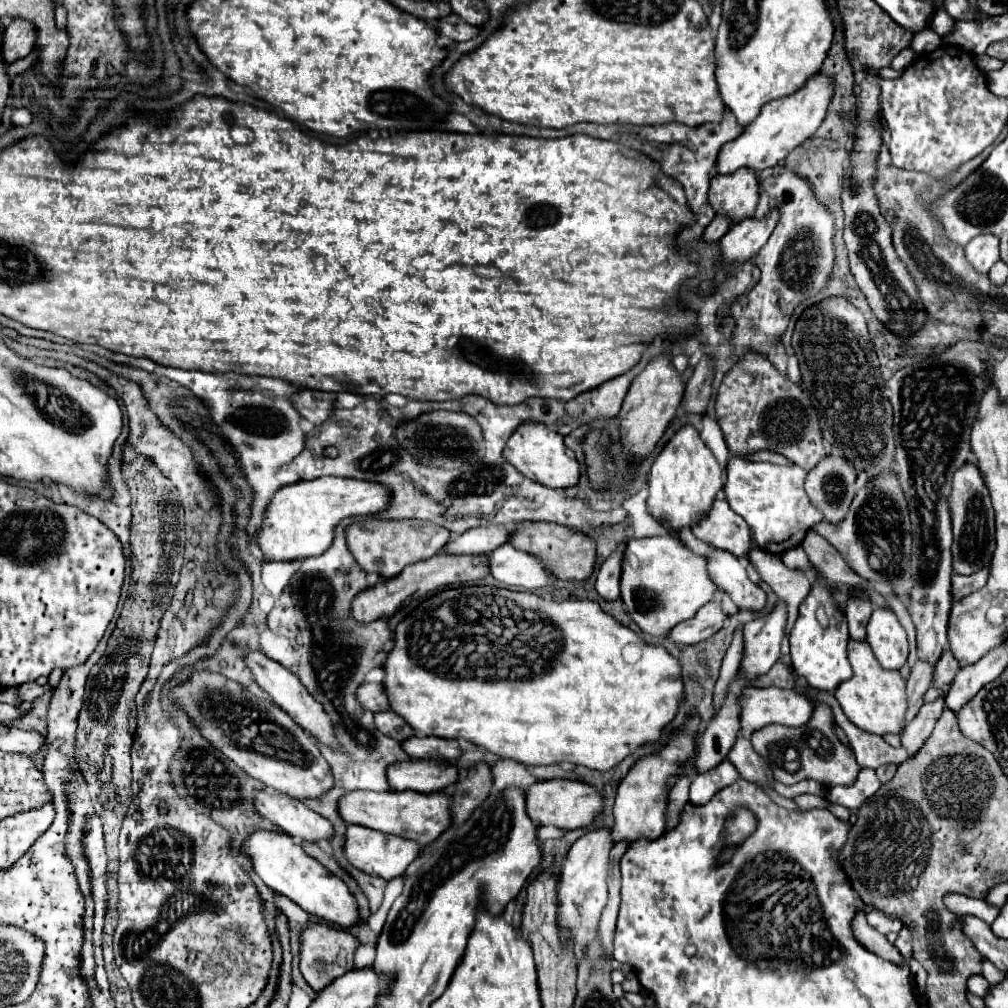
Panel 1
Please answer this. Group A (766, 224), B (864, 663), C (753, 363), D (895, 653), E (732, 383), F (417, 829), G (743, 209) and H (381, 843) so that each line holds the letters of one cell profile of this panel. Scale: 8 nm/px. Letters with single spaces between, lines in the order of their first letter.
A
B
C E
D
F
G
H

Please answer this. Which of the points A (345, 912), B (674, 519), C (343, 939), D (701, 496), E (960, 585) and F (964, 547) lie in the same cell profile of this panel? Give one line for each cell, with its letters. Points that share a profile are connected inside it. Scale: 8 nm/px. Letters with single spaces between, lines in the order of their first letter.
A
B D
C
E
F

